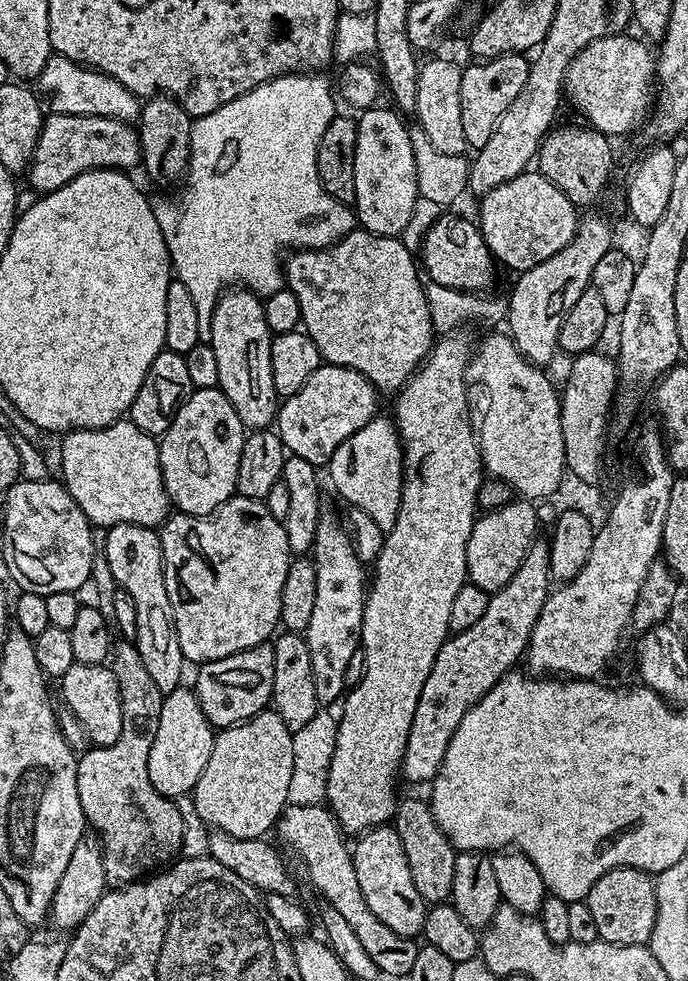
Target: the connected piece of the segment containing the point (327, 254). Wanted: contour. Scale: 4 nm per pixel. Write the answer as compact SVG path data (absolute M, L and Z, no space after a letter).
M354 230L327 250L300 250L293 256L292 264L283 265L286 286L302 306L300 323L314 346L318 346L321 361L358 370L381 393L392 394L403 388L434 343L430 310L414 252L400 238Z

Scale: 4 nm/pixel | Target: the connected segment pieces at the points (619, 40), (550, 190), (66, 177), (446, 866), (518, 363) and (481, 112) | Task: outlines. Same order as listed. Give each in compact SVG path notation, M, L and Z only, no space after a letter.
M609 34L590 42L590 46L586 46L572 59L564 76L563 91L566 93L567 103L569 100L588 119L585 121L591 127L609 138L624 136L627 132L634 131L639 124L641 127L647 121L654 103L656 56L653 49L651 52L643 39L635 40L632 36L624 35L628 34Z
M538 170L523 172L518 178L510 178L510 182L502 182L502 186L494 186L494 190L479 197L478 204L478 227L492 251L492 259L497 265L513 268L516 274L530 271L538 262L546 262L546 258L554 258L576 233L576 205Z
M58 113L45 119L26 177L36 194L43 194L66 186L66 182L90 170L132 170L140 163L140 133L129 121Z
M427 799L404 800L396 805L394 827L402 846L406 846L406 862L410 862L410 874L414 877L414 886L422 894L424 903L431 906L445 903L451 897L454 886L454 864L457 851L442 834L438 822L432 813L432 805Z
M502 332L501 334L486 337L481 345L477 345L477 348L473 351L473 356L469 360L466 369L466 375L469 381L473 385L478 384L486 390L487 407L484 410L481 424L479 421L477 433L477 440L480 446L480 457L483 459L485 471L489 475L492 475L495 479L503 481L503 483L508 485L508 487L511 488L519 497L529 499L533 502L540 502L540 499L542 499L542 501L549 499L554 490L558 488L561 478L566 473L565 443L562 439L559 391L557 389L554 390L553 384L543 372L545 371L541 367L538 367L525 359L518 348L514 346L511 336Z
M511 52L493 60L472 62L462 71L462 131L466 134L469 149L478 150L490 142L498 118L514 103L514 98L526 86L526 74L530 60L527 55Z

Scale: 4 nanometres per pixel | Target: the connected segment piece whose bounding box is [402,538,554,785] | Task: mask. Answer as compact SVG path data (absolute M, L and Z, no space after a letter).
M537 538L526 552L526 558L522 558L518 574L514 574L502 590L489 595L486 614L482 614L470 630L449 635L444 641L438 650L438 658L434 658L430 678L426 678L426 686L422 686L422 698L418 698L418 706L414 710L414 722L406 742L403 779L424 785L436 779L442 758L446 758L446 746L450 746L450 738L454 738L454 730L458 730L458 722L462 722L465 714L507 672L513 671L519 665L516 663L519 660L521 663L527 653L538 614L542 614L542 606L553 584L548 540Z

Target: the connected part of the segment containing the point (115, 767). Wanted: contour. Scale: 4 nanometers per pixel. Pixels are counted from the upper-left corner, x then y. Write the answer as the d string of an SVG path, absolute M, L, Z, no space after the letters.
M121 639L113 647L110 667L114 678L118 678L122 698L122 734L109 748L89 747L85 756L77 759L78 802L82 802L91 831L100 838L109 881L135 882L171 865L181 855L184 816L181 805L171 796L158 794L154 782L150 782L150 746L154 746L165 693L150 678L142 654L138 654L131 639Z

